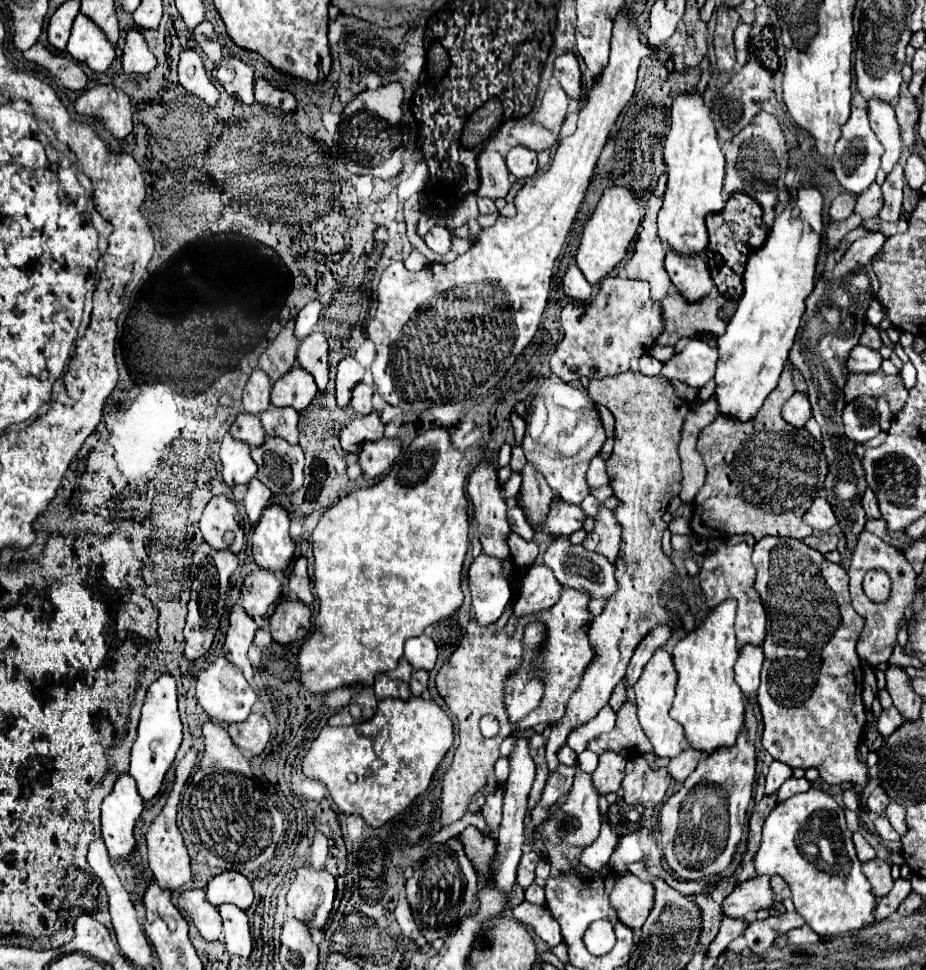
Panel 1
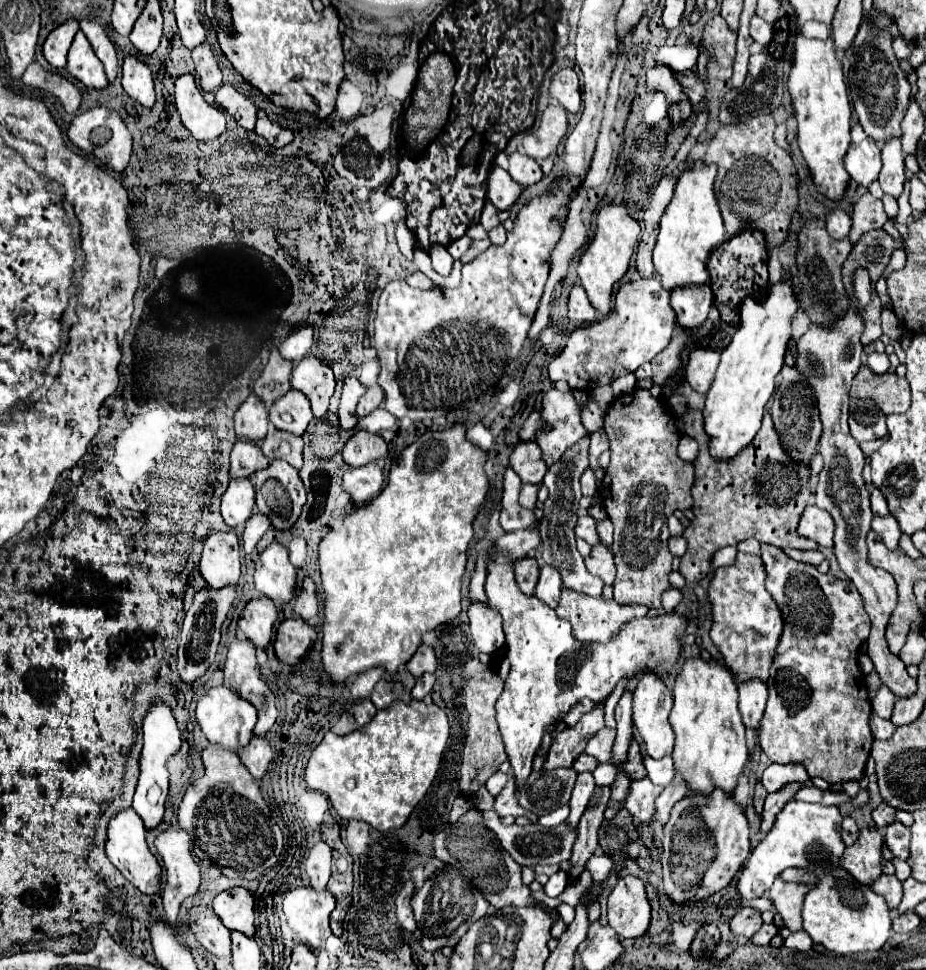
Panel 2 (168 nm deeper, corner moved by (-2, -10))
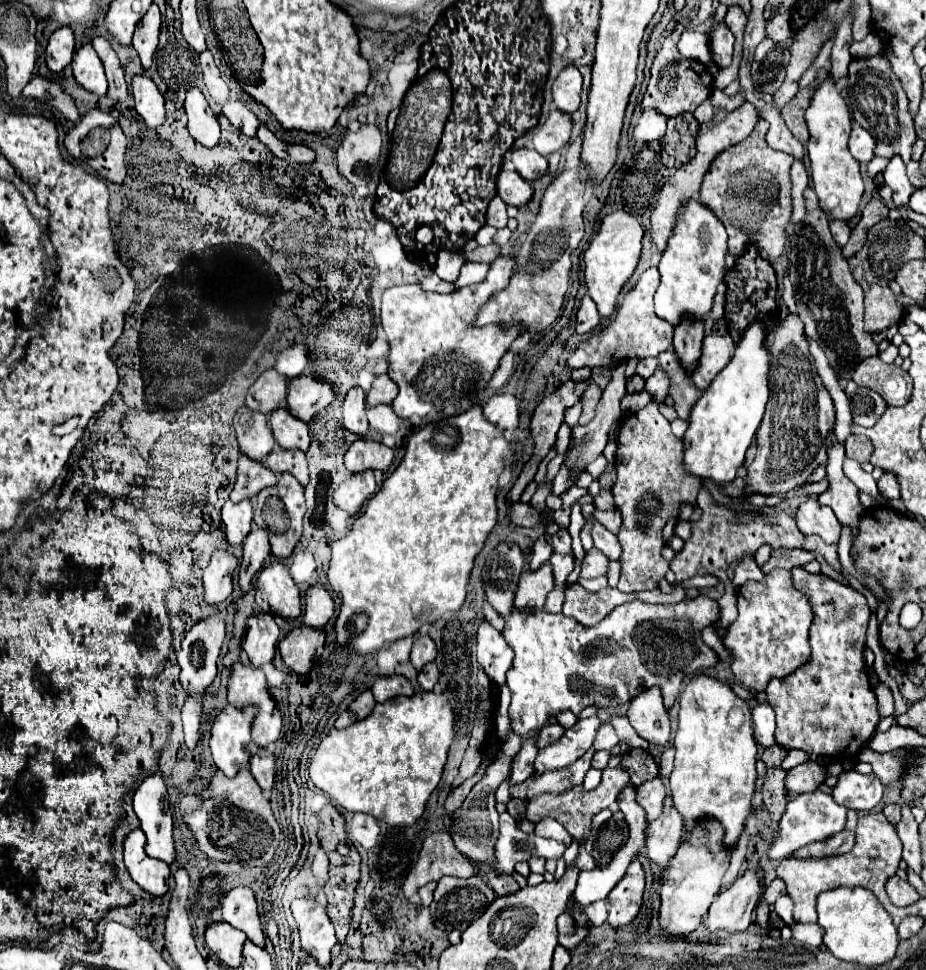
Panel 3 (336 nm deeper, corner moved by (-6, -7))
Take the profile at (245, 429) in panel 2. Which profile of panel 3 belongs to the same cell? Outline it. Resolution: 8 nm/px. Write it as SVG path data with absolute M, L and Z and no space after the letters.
M240 407L234 417L234 429L240 445L240 453L254 461L264 461L264 457L274 447L274 437L270 435L268 417L260 411L250 411Z

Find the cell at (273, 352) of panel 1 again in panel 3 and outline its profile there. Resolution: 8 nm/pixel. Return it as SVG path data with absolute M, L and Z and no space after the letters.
M270 369L262 373L258 381L250 387L246 395L246 407L270 415L274 409L282 407L282 403L286 401L286 391L288 391L286 379L282 379L282 375Z

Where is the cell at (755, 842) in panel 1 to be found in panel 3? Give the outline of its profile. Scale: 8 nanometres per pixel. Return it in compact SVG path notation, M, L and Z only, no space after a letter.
M806 761L788 771L786 785L788 785L790 795L810 793L810 791L816 791L818 785L822 785L826 781L826 777L828 777L828 773L822 765L818 765L816 761Z

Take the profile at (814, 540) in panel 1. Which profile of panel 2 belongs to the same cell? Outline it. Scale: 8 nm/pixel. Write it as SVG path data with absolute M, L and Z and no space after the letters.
M790 548L790 550L786 550L786 554L788 554L790 558L794 558L794 560L798 560L798 562L806 562L806 564L814 564L814 566L818 566L818 564L826 558L820 550L804 552L804 550L794 550L794 548Z

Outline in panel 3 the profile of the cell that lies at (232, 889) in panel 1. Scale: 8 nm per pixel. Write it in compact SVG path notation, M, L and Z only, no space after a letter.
M248 887L232 889L222 901L222 917L232 927L244 931L252 943L258 947L266 945L266 937L260 925L254 893Z

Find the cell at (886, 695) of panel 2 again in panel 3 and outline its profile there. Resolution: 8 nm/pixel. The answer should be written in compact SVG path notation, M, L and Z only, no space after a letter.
M880 683L876 689L874 689L874 695L876 695L876 701L878 701L878 715L880 717L888 717L894 713L894 699L892 699L892 693L890 689Z

